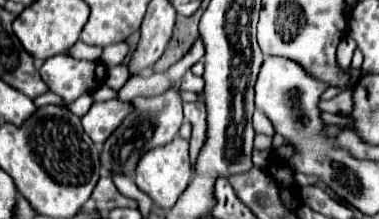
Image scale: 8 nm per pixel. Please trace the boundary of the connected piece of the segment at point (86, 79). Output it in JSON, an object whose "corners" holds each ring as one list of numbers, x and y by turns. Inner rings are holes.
{"corners":[[60,53,44,61,40,77,52,93,62,97,64,103,72,103,80,95,92,93,104,83,106,67,100,61,78,61]]}

